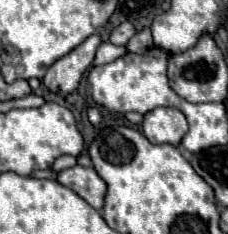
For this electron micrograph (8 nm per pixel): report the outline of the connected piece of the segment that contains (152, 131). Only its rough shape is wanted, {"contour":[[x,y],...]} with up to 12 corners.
{"contour":[[177,108],[145,114],[141,130],[151,144],[179,146],[187,120]]}

